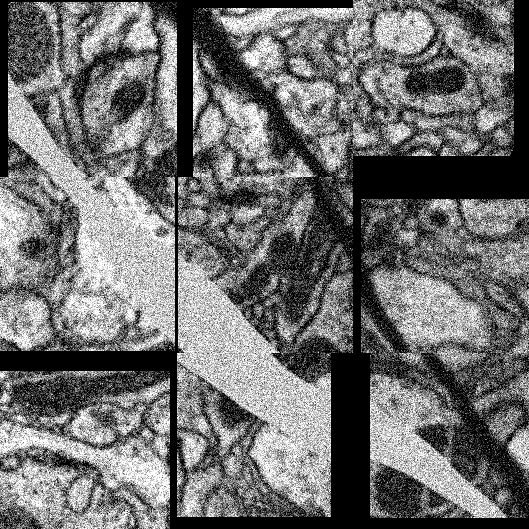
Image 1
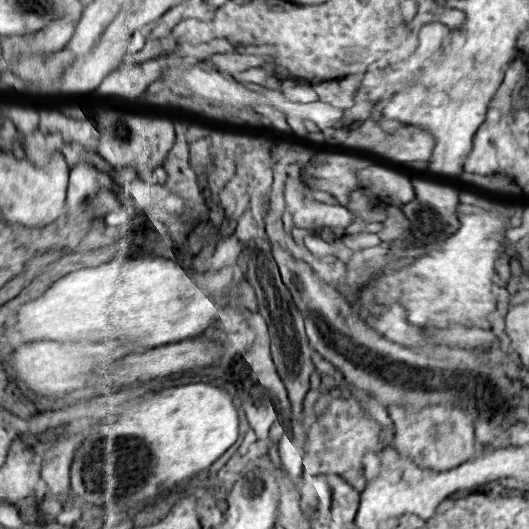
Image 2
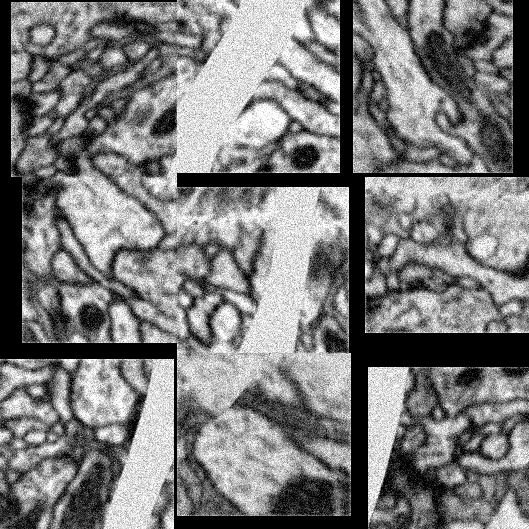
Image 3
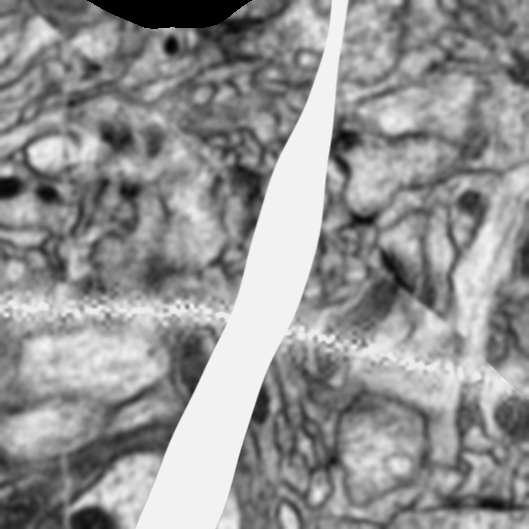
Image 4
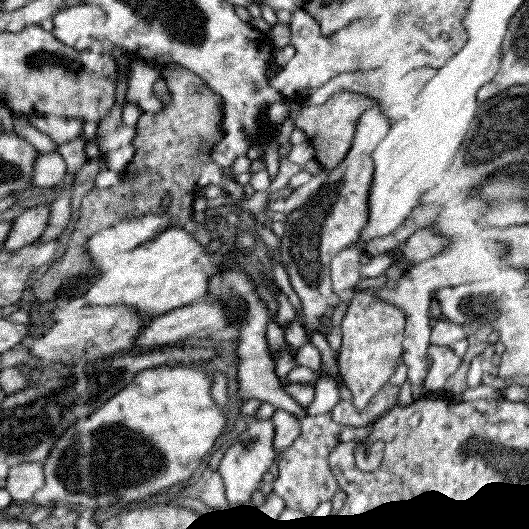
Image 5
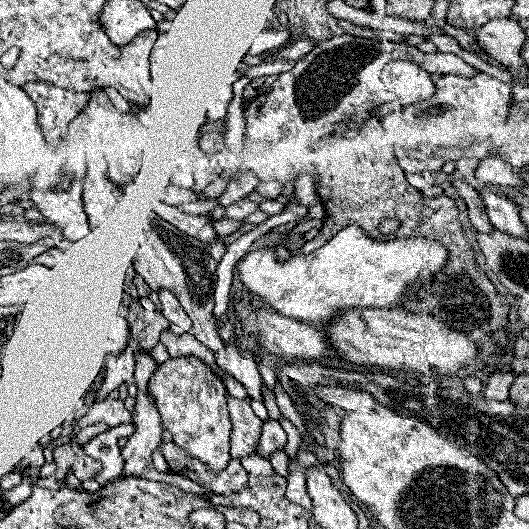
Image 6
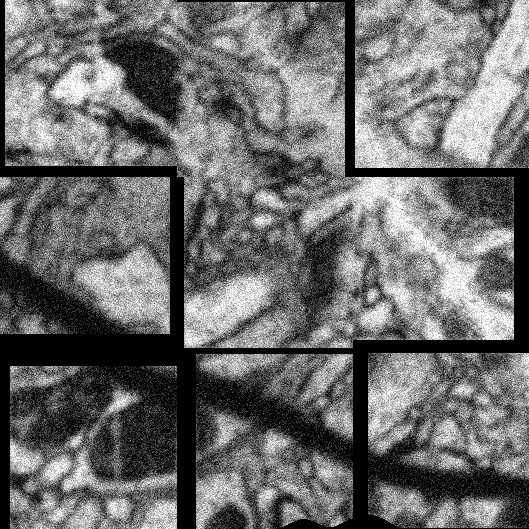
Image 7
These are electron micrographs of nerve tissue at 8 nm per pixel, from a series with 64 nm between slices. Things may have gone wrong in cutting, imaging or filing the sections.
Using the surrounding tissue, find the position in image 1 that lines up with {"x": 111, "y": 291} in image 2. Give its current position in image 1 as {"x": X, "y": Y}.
{"x": 401, "y": 297}

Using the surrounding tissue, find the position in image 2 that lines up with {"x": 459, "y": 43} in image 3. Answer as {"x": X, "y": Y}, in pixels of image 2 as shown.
{"x": 393, "y": 211}

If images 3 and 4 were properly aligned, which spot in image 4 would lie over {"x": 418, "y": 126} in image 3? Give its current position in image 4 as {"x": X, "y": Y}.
{"x": 429, "y": 339}

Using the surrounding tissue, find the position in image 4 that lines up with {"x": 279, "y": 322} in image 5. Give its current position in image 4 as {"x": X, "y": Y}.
{"x": 287, "y": 413}

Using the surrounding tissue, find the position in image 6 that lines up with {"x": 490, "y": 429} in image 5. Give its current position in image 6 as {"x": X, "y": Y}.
{"x": 53, "y": 516}

